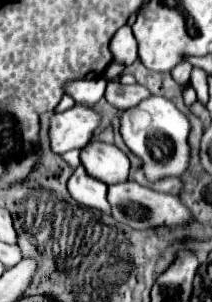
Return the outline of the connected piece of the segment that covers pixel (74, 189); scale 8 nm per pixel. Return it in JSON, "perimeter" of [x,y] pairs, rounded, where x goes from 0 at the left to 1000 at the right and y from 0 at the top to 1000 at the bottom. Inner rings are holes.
{"perimeter":[[[382,546],[354,560],[354,573],[325,593],[325,639],[382,679],[410,679],[524,712],[524,679],[505,666],[505,613],[486,613],[476,599],[448,599],[439,586],[410,586]]]}

